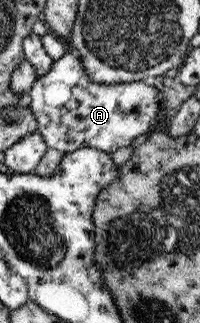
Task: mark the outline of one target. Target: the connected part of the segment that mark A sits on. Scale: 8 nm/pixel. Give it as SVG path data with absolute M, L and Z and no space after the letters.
M68 49L52 68L40 77L37 77L30 89L26 104L37 118L37 131L42 134L48 149L71 153L81 148L95 148L102 152L114 152L131 144L138 136L150 133L158 123L156 114L162 102L161 92L154 84L142 80L116 84L96 84L88 78L80 56L74 50Z

